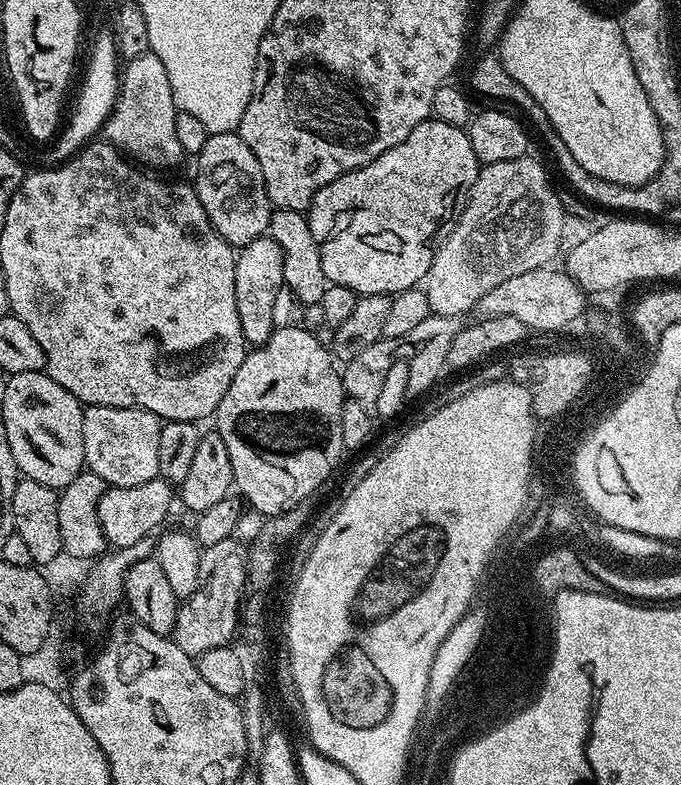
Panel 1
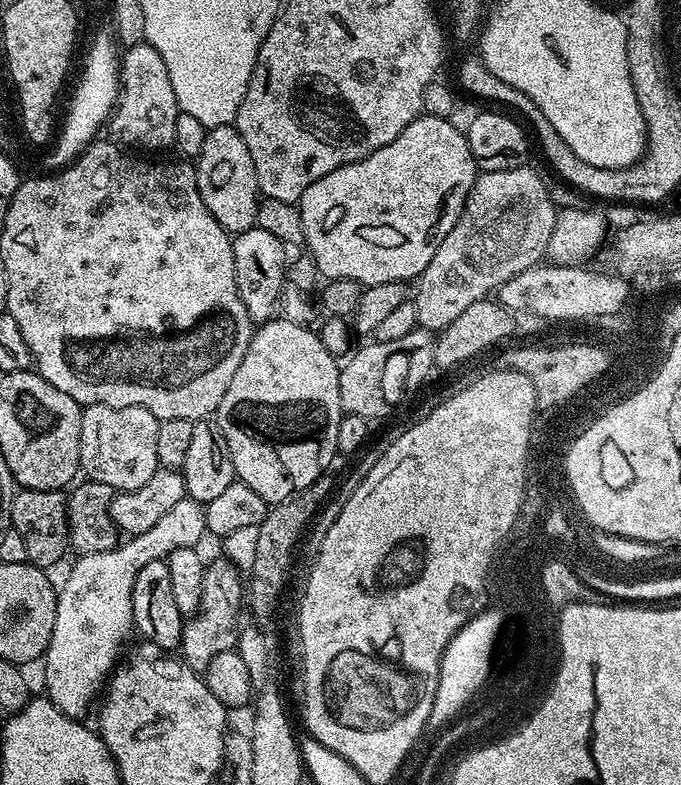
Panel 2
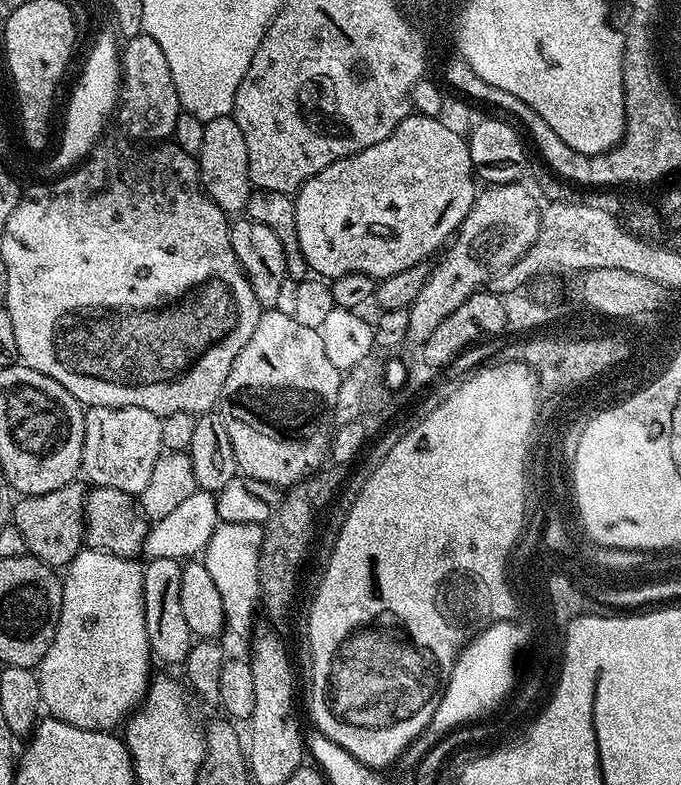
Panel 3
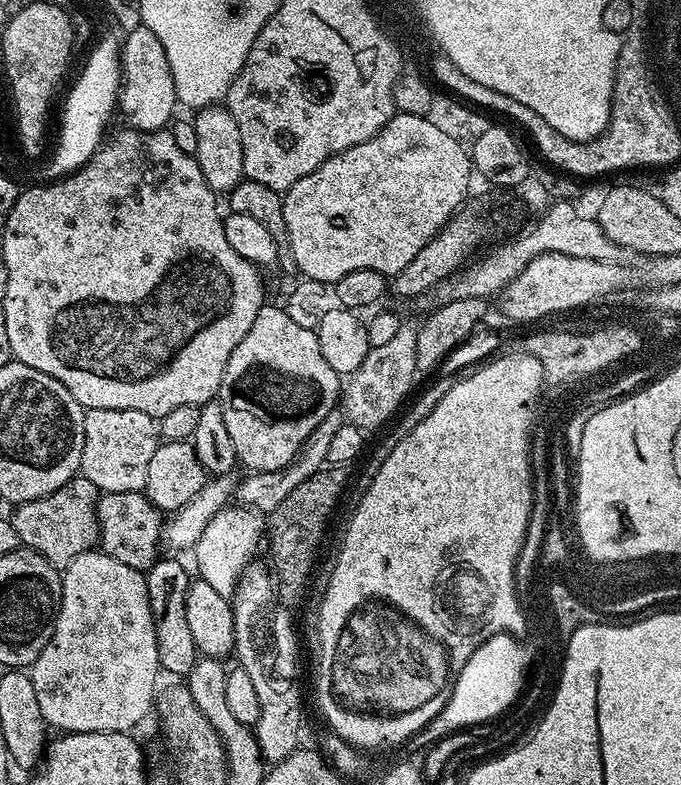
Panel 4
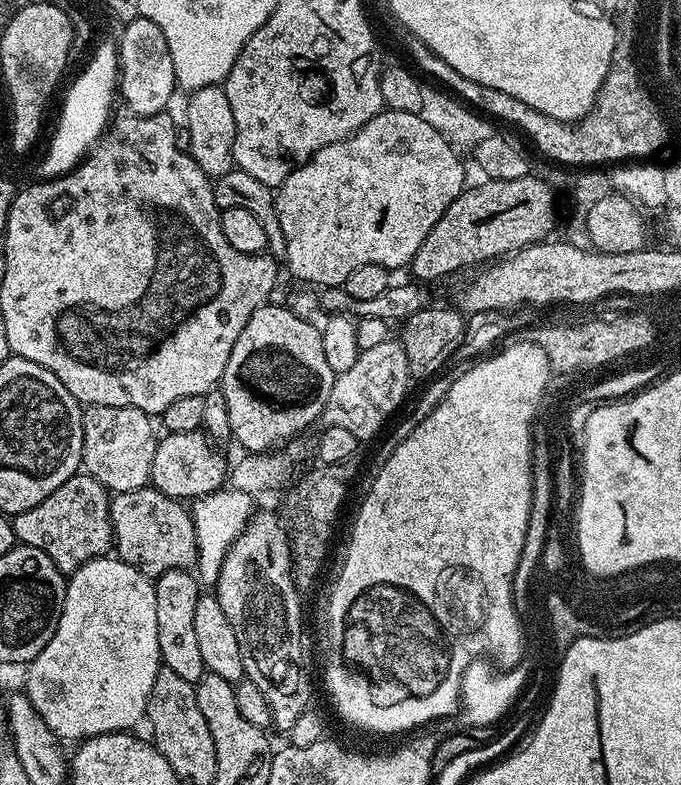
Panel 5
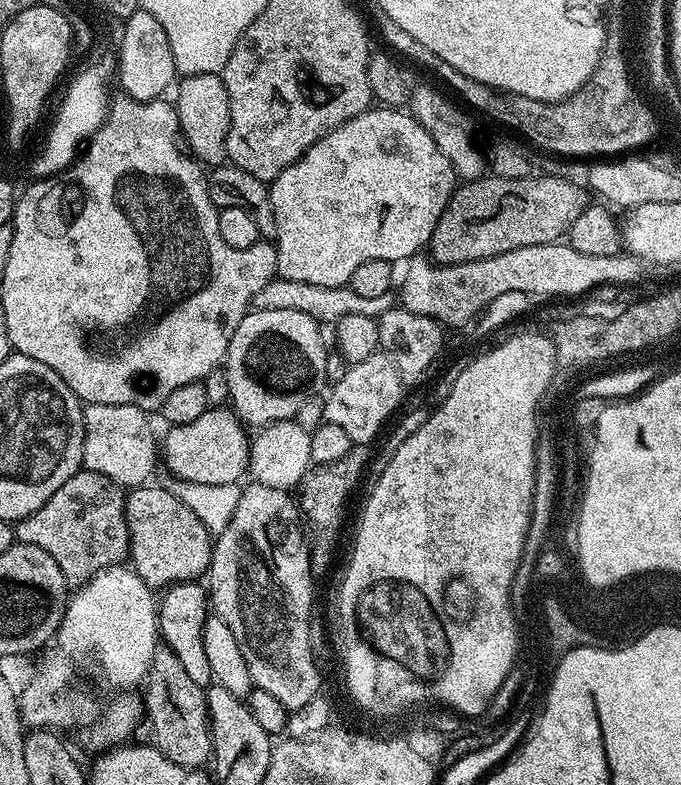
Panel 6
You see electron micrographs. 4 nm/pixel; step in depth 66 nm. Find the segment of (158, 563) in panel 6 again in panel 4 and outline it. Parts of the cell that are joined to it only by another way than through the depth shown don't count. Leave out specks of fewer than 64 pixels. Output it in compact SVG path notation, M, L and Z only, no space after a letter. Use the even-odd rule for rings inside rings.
M105 492L96 501L96 509L100 523L99 551L142 573L156 565L166 520L144 492Z

